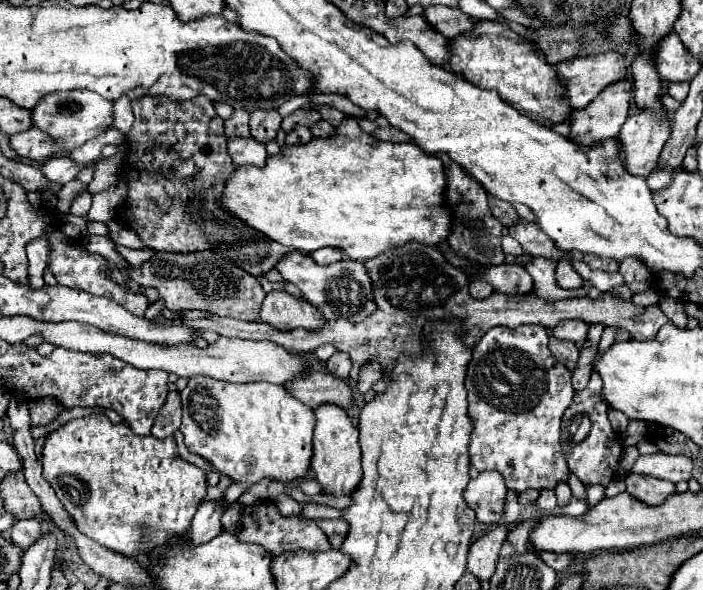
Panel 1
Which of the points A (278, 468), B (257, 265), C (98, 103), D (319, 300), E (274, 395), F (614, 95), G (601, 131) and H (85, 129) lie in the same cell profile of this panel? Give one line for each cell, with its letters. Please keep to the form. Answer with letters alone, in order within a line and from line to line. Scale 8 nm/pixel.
A E
B
C H
D
F G

